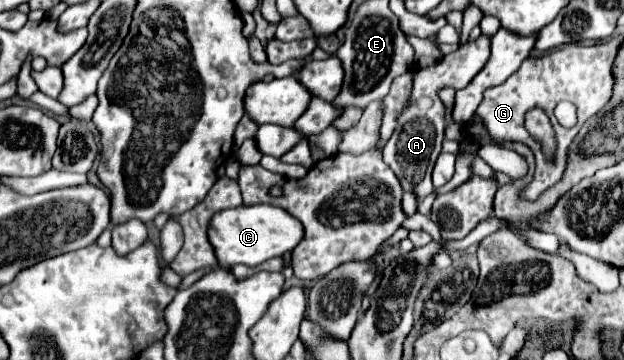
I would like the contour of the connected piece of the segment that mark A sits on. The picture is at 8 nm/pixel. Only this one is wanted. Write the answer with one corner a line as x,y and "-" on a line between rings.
480,35
476,41
464,43
460,45
458,51
442,57
442,61
430,67
418,67
412,71
410,99
408,99
408,105
398,115
396,129
384,147
384,163
394,171
394,175
402,183
402,189
416,195
418,203
422,203
434,189
432,169
444,141
446,107
440,101
438,93
444,87
454,87
456,91
464,89
476,77
476,73
486,65
488,57
490,57
490,37

